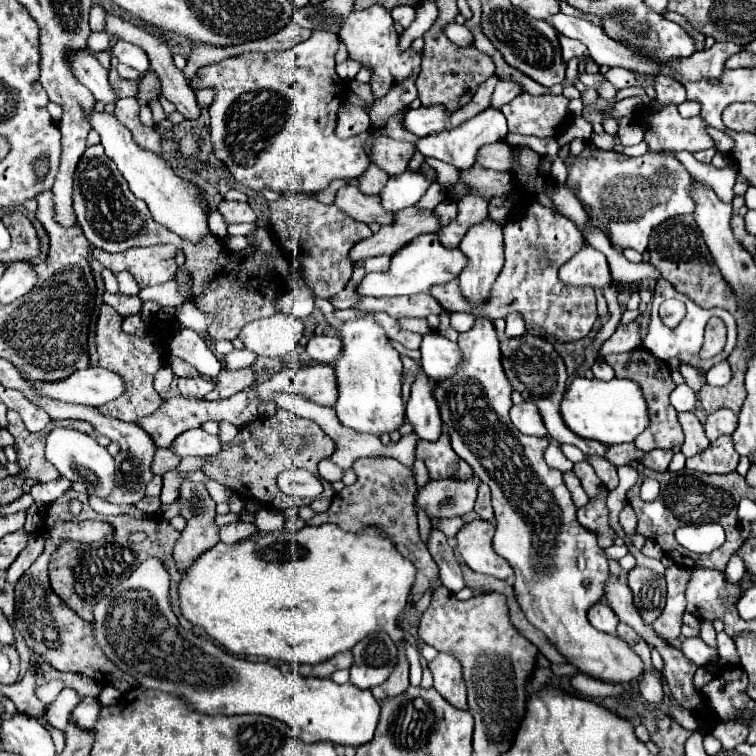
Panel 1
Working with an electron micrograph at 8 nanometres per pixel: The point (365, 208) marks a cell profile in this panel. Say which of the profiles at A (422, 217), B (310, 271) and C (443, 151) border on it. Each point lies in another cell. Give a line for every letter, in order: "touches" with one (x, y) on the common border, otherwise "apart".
A: touches (390, 222)
B: touches (347, 215)
C: apart

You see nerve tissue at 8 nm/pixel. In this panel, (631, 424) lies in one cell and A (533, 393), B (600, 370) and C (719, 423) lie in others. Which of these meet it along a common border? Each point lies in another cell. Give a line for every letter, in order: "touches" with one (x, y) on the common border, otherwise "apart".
A: touches (571, 430)
B: touches (604, 380)
C: apart

